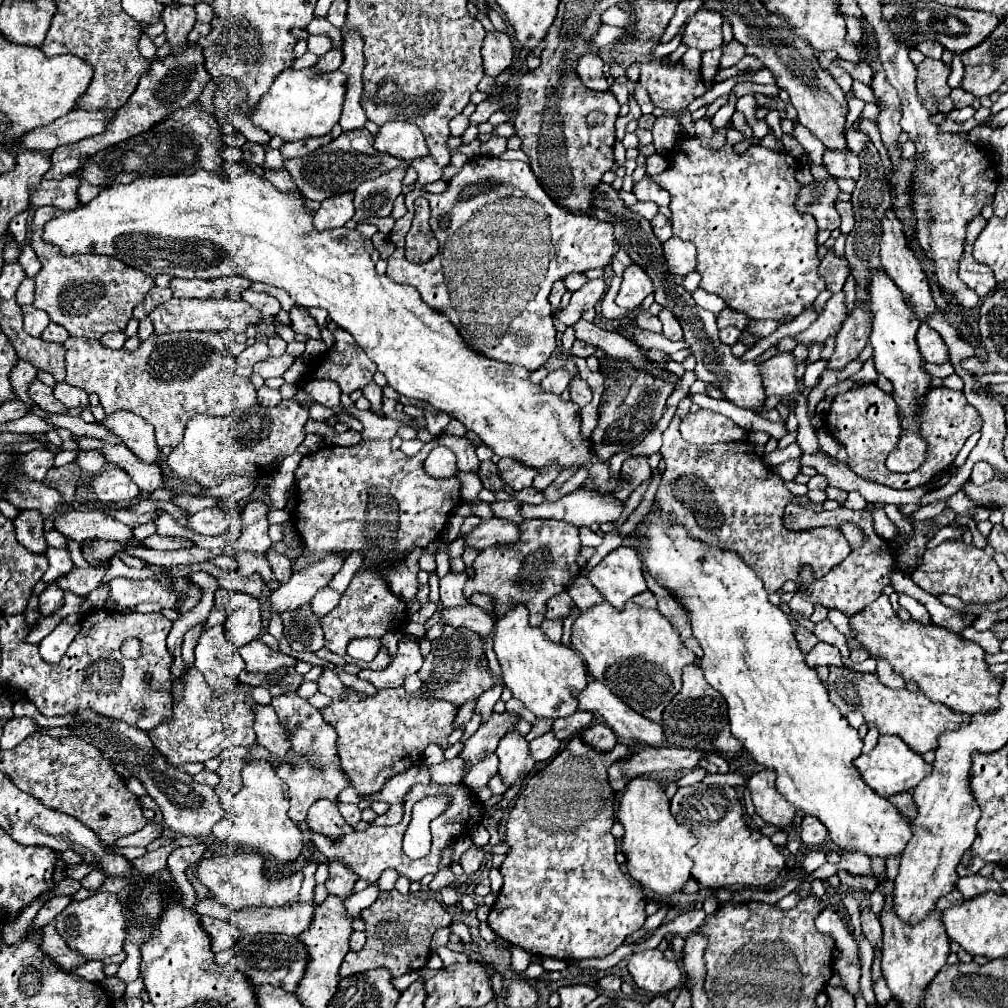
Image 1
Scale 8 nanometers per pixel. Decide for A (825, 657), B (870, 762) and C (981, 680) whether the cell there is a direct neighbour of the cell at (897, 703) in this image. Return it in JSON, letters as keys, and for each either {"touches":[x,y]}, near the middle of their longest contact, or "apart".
{"A":{"touches":[835,666]},"B":{"touches":[902,741]},"C":{"touches":[944,704]}}

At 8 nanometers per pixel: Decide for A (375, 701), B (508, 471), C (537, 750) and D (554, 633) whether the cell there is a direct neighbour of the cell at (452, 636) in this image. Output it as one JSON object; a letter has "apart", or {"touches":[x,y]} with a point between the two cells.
{"A":{"touches":[440,698]},"B":"apart","C":"apart","D":"apart"}

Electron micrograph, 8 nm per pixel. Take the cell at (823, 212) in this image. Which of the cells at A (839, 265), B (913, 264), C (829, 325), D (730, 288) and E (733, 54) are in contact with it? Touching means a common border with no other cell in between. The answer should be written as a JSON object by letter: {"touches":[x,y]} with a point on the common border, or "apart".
{"A":"apart","B":"apart","C":"apart","D":{"touches":[804,212]},"E":"apart"}

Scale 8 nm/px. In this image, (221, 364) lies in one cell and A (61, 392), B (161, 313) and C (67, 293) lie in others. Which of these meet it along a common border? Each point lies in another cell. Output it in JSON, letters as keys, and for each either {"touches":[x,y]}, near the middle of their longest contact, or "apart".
{"A":{"touches":[77,387]},"B":{"touches":[170,331]},"C":{"touches":[85,337]}}

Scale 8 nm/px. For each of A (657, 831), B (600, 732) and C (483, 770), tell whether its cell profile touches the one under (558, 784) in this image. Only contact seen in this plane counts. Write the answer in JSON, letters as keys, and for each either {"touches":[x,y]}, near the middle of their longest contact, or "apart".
{"A":{"touches":[632,879]},"B":{"touches":[595,749]},"C":"apart"}

